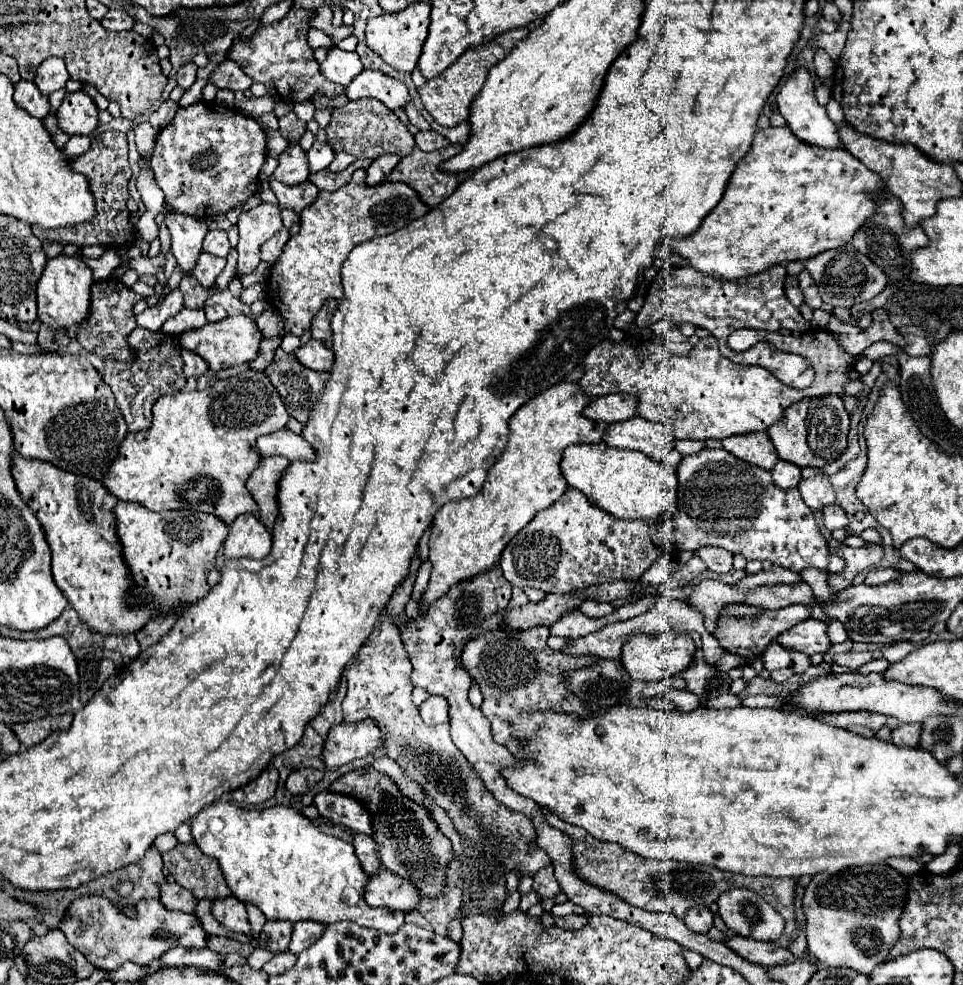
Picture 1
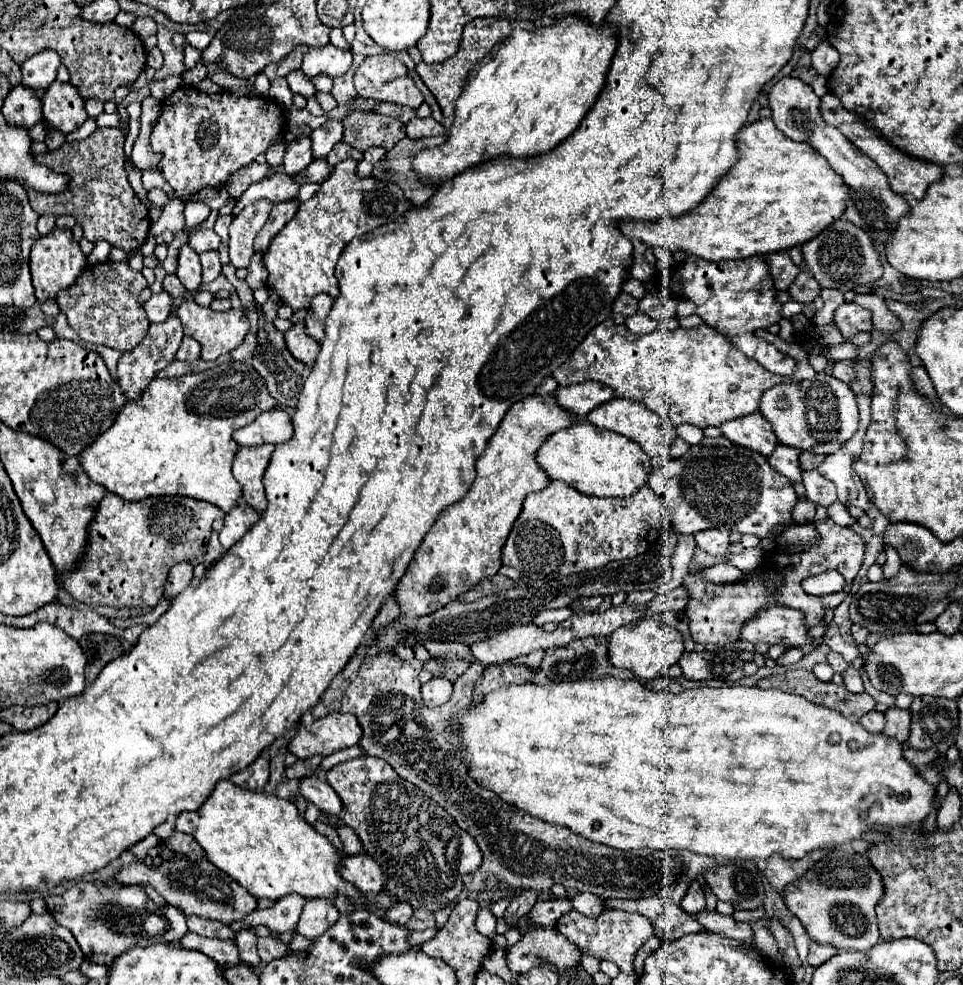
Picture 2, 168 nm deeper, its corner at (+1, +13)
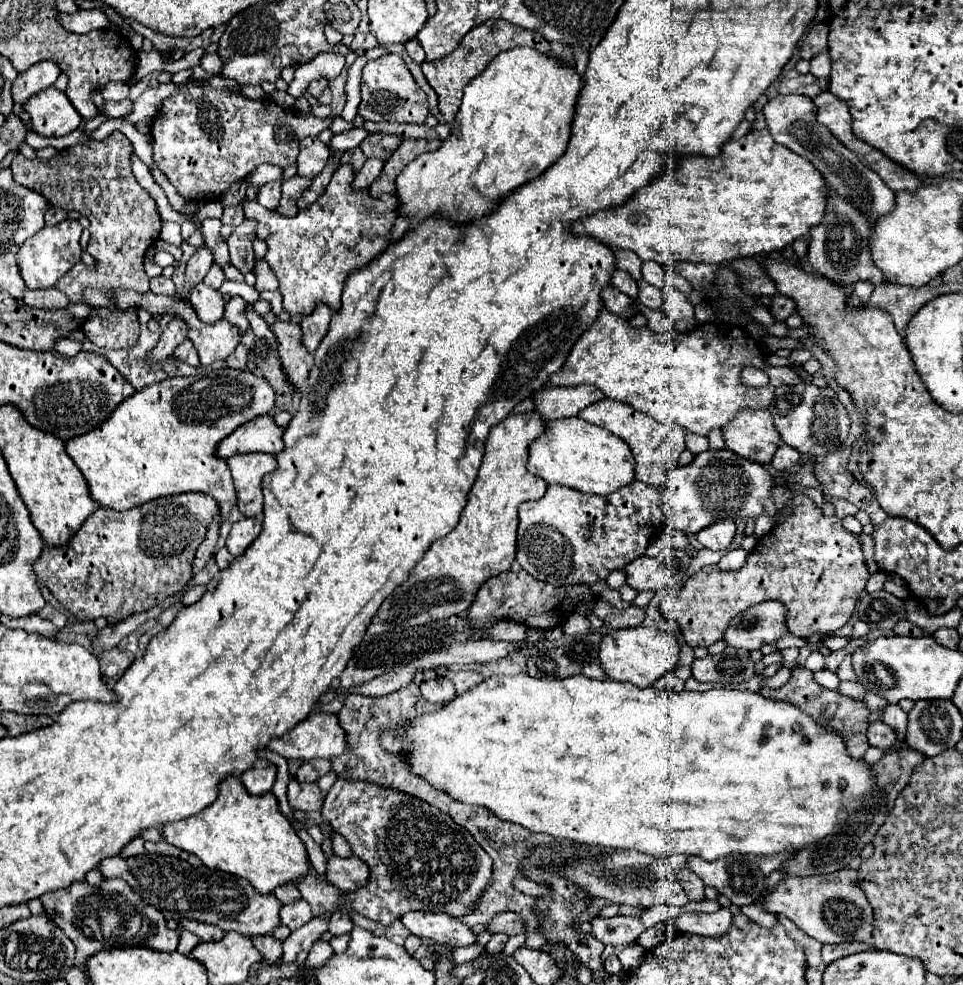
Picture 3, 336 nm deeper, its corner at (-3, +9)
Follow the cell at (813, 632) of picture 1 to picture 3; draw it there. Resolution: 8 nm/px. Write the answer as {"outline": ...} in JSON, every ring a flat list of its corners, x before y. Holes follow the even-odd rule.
{"outline":[[763,601,753,605,741,617,735,617,725,631,725,641,731,647,745,651,761,649,765,643,777,643,787,629,787,609,781,601]]}

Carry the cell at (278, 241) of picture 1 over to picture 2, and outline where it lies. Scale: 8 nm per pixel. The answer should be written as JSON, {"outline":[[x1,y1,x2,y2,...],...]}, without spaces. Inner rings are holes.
{"outline":[[297,199,273,205,273,209,269,213,269,221,263,225,263,229,255,237,255,253,265,253,265,249,271,243,271,239,285,227,285,223,297,213,297,209,299,209,299,201]]}

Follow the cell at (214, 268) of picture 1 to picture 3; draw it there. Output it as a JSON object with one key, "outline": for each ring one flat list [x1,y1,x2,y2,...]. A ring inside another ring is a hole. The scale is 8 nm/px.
{"outline":[[213,263,211,265,211,269,207,271,207,275,205,275,205,279,203,279,209,287,213,287,213,289,219,289,221,287,221,283,225,281,225,275,221,273,221,267,217,267,217,263]]}

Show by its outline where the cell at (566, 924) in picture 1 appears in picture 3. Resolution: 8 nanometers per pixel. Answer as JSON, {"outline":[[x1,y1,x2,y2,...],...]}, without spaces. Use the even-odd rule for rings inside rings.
{"outline":[[503,911,495,915,487,927,491,933,507,933,507,935,519,935,525,931,525,921,521,919,519,913,513,911]]}

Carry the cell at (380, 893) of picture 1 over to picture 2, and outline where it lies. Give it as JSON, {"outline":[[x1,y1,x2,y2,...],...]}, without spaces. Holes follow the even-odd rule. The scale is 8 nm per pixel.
{"outline":[[363,851,357,855,345,855,341,859,339,875,347,883,353,883,359,891,381,891,381,887,385,885,381,867]]}

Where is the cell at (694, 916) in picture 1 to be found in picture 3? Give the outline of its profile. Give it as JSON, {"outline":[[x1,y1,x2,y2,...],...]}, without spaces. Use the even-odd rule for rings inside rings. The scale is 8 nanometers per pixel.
{"outline":[[685,869,685,873,681,873,681,879,683,879,683,889,689,897,689,901,703,901,703,881,691,871,691,869]]}

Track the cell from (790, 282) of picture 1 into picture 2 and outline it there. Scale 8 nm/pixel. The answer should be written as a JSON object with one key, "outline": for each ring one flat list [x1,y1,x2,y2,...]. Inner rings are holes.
{"outline":[[787,251,769,253,769,255,765,255,765,261,769,265,769,273,771,273,771,279,773,279,773,285,777,291,787,291,787,287,795,281,797,273,801,271,801,267,797,267,791,261]]}

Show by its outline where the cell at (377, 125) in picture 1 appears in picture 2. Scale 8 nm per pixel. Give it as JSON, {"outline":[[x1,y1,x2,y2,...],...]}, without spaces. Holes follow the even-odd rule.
{"outline":[[351,111,345,119,343,141,359,149,361,153,369,147,393,149,393,145,405,137,405,125,395,117,377,115,371,111]]}

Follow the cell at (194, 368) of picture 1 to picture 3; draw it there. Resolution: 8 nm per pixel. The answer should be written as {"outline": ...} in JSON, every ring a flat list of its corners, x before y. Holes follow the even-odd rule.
{"outline":[[185,339,177,349,175,349,175,353,173,353,179,361,185,361,185,363,189,363,189,365,199,365,199,355,197,355,197,349,195,349,195,345,189,341,189,339]]}

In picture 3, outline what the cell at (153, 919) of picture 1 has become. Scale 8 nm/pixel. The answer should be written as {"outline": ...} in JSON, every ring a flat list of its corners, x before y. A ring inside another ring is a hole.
{"outline":[[107,879,99,885,99,889,85,881,73,883,67,889,45,893,41,903,47,917,75,943,75,965,79,969,87,969,89,957,105,949,137,945,157,951,175,951,179,943,179,933,167,927,163,913,141,901,141,897,121,879]]}

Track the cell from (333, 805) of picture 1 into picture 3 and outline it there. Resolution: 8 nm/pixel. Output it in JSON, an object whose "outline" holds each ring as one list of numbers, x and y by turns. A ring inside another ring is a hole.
{"outline":[[295,779,289,781,287,797,289,805,301,811,319,811,325,801,325,793,319,789,317,783,297,783]]}

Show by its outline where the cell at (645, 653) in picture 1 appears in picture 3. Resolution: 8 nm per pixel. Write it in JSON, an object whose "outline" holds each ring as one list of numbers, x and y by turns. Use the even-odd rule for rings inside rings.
{"outline":[[627,627,607,633,599,649,601,667,613,681,629,681,637,687,651,687,655,679,675,669,679,661,679,643,665,631,655,627]]}

